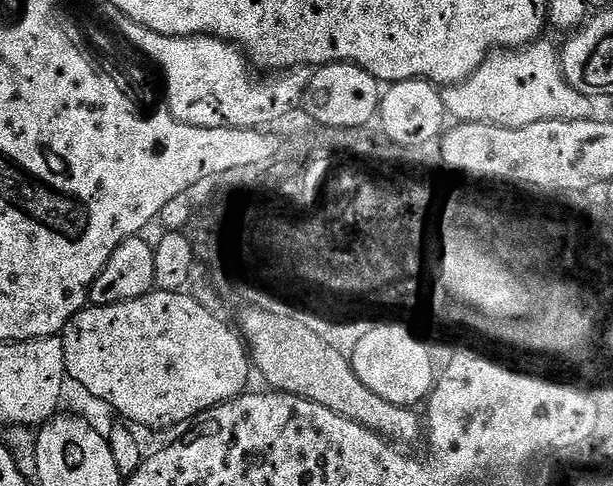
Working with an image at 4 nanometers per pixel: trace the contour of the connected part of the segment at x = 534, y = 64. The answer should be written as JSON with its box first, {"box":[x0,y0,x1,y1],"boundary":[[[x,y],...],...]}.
{"box":[444,38,594,128],"boundary":[[[538,38],[532,44],[520,50],[498,50],[486,56],[483,66],[475,74],[467,77],[462,84],[444,89],[445,111],[454,121],[463,124],[490,124],[504,128],[522,128],[535,126],[535,122],[548,120],[587,120],[594,115],[594,101],[584,96],[571,82],[567,82],[561,69],[561,57],[558,45],[546,38]]]}

